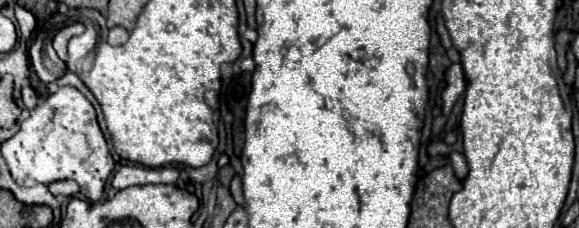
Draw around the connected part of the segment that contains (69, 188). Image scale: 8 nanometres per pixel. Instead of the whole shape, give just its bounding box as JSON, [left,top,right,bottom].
[49,180,79,196]

